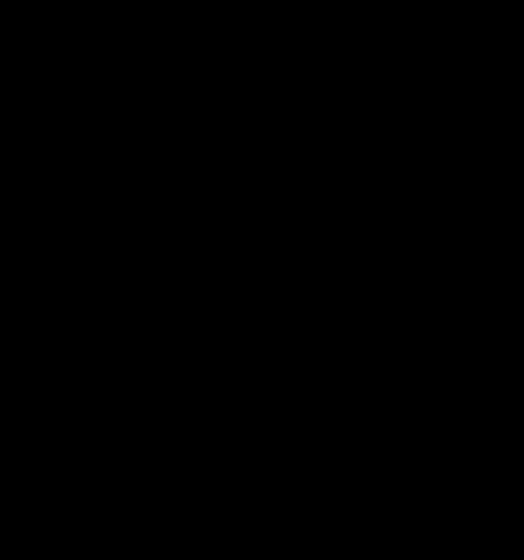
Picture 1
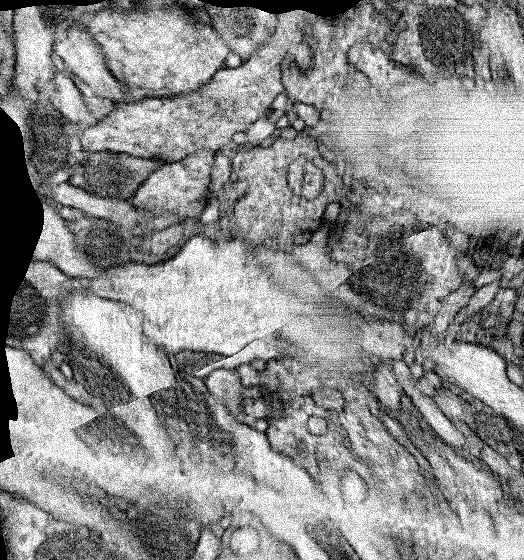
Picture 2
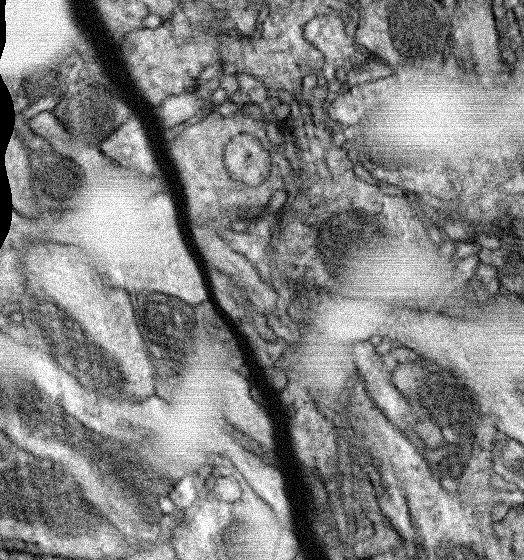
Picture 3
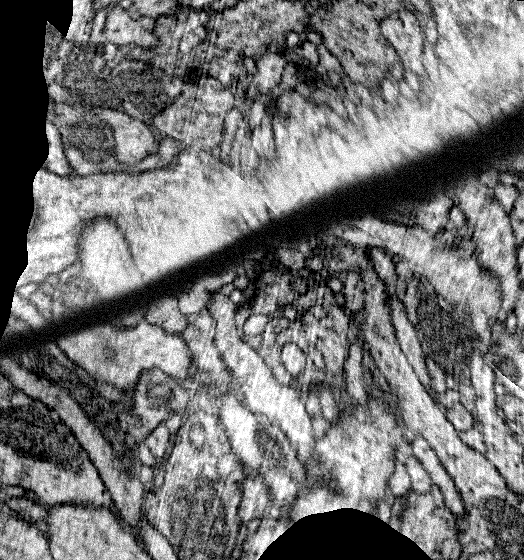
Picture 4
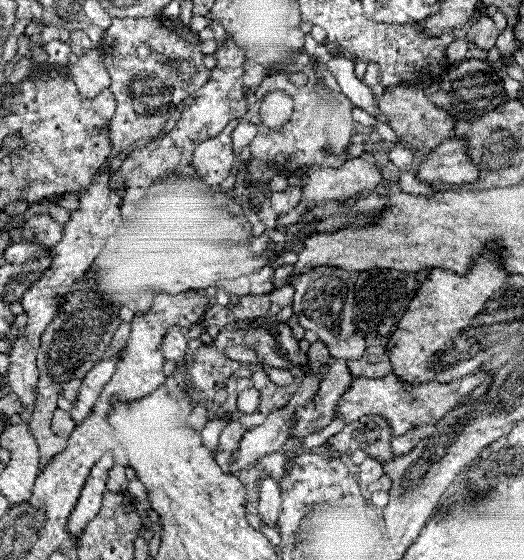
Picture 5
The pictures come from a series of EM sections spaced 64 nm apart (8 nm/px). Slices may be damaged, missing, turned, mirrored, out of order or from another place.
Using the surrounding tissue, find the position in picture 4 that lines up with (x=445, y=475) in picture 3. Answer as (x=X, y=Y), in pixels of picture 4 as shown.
(x=458, y=423)

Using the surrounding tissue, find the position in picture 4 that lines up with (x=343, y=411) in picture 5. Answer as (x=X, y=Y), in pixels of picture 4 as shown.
(x=190, y=370)

